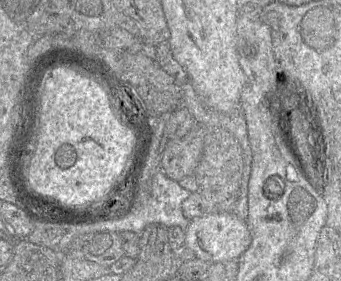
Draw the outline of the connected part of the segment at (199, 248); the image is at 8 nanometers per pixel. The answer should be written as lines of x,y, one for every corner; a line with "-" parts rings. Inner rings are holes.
208,213
190,220
185,230
185,246
190,248
196,258
208,263
238,260
251,243
251,234
246,221
241,220
234,213

